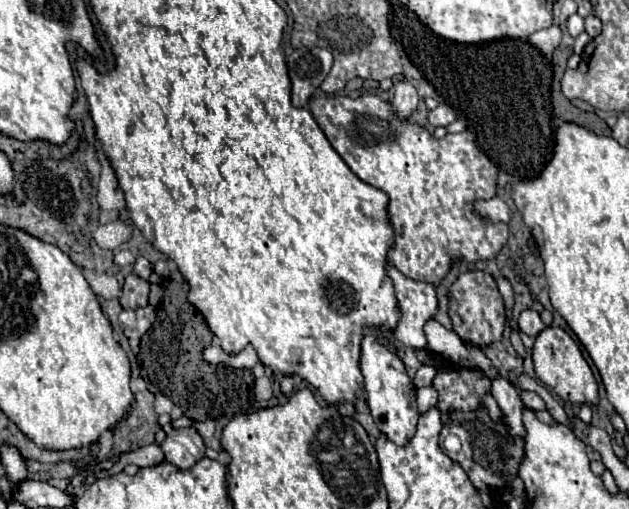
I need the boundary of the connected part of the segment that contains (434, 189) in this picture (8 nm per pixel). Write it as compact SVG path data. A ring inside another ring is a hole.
M363 92L357 98L349 96L313 96L309 110L325 132L331 146L345 164L367 184L383 190L389 196L389 218L395 228L395 246L389 252L391 264L407 278L439 286L453 260L461 258L467 264L493 260L507 244L509 226L505 222L487 222L475 212L477 200L491 200L497 194L497 166L481 152L471 130L447 134L437 140L427 128L397 118L393 106L377 94Z

